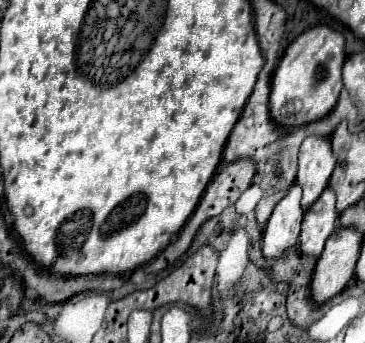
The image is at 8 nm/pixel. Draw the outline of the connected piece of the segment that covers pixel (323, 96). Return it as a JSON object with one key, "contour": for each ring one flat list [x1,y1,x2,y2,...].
{"contour":[[324,24,304,30,284,52,270,92,270,114,280,126,300,126,324,118,336,104,342,90,344,36]]}

